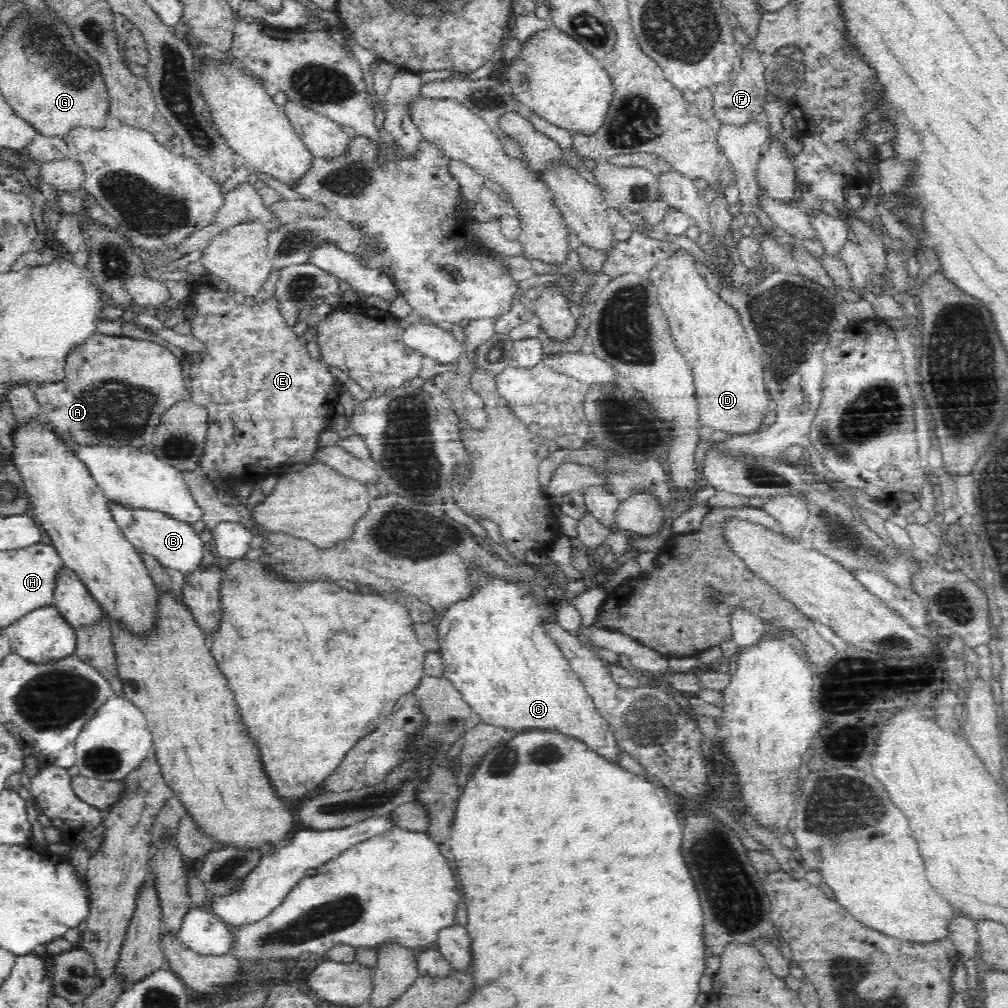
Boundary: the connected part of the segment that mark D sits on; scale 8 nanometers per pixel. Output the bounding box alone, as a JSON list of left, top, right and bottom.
[657,250,772,435]

